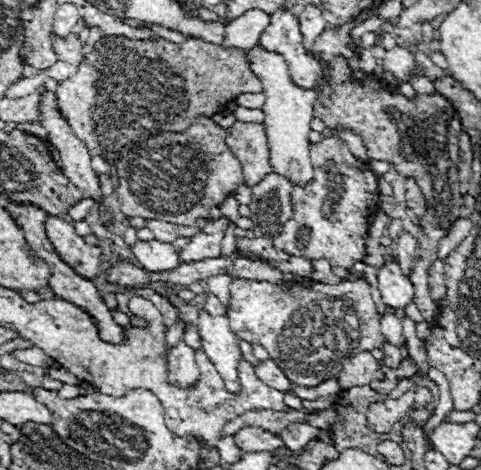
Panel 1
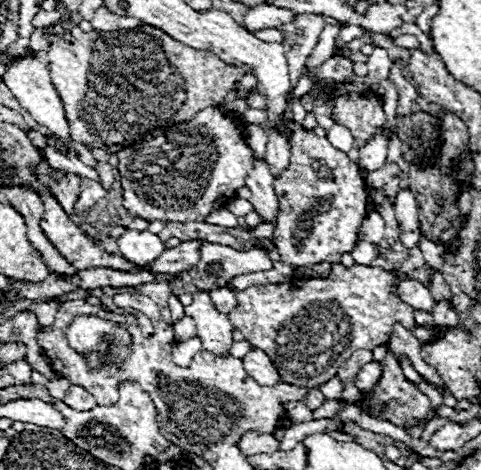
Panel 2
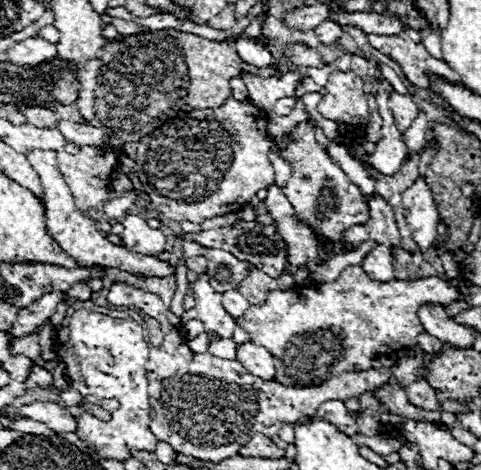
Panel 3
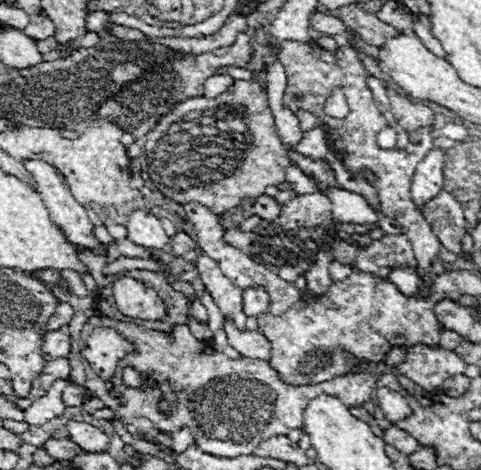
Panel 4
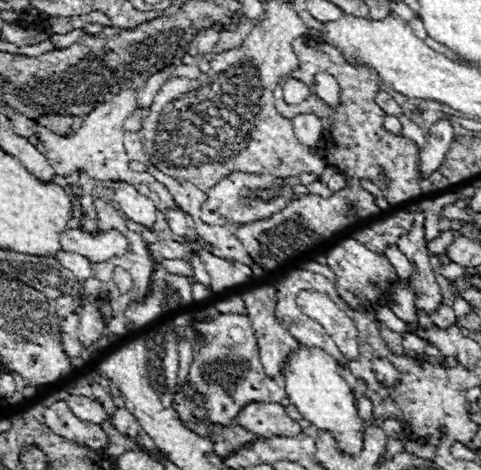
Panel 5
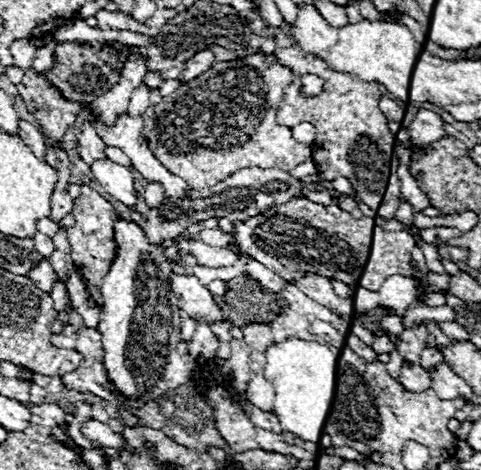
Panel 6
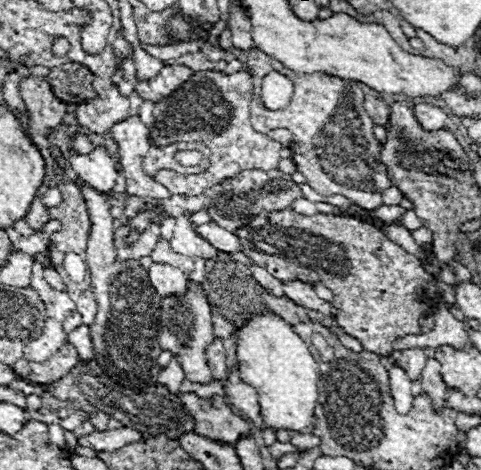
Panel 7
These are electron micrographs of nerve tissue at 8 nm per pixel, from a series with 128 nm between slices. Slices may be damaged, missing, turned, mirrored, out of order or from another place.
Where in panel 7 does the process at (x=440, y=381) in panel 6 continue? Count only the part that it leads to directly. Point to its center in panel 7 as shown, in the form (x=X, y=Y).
(x=463, y=405)

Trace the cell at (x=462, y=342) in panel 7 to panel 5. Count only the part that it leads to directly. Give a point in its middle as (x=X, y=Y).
(x=388, y=318)

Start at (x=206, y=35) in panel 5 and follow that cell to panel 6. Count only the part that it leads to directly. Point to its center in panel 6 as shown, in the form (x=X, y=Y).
(x=201, y=63)

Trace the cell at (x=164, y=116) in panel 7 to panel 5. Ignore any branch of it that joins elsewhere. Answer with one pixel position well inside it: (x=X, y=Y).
(x=244, y=132)

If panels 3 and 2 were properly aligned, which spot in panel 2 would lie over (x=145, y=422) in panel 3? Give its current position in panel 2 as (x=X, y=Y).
(x=141, y=420)

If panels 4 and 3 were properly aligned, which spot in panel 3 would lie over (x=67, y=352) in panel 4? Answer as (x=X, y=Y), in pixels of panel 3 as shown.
(x=49, y=340)

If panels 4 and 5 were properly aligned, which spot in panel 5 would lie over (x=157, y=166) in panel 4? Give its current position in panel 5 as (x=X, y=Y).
(x=154, y=155)

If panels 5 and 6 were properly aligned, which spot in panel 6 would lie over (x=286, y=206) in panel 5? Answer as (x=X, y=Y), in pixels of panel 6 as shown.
(x=277, y=202)

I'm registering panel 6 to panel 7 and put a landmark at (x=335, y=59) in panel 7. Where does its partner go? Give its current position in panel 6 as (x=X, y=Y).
(x=359, y=62)

